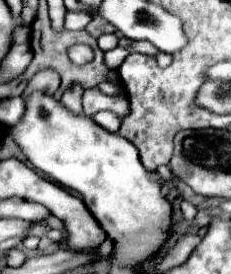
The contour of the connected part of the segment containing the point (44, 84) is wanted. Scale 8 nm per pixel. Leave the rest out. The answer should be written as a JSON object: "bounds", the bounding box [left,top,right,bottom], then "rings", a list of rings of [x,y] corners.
{"bounds":[23,69,59,99],"rings":[[[45,69],[43,73],[37,73],[31,81],[29,81],[29,85],[25,87],[25,91],[23,91],[23,99],[27,99],[31,93],[35,93],[35,91],[43,91],[45,95],[53,95],[55,91],[57,91],[57,87],[59,87],[59,75],[55,73],[55,71],[51,71],[51,69]]]}

